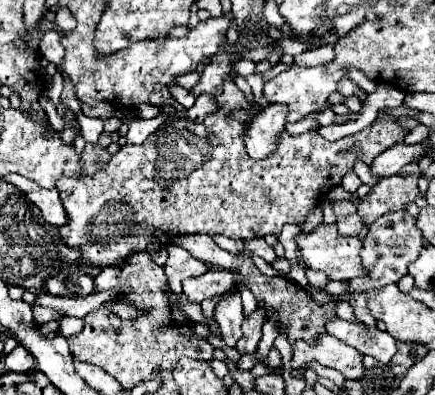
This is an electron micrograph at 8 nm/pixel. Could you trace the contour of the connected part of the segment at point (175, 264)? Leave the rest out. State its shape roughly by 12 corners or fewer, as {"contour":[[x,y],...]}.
{"contour":[[168,245],[166,277],[176,295],[182,281],[210,271],[208,265],[188,257],[186,249]]}

